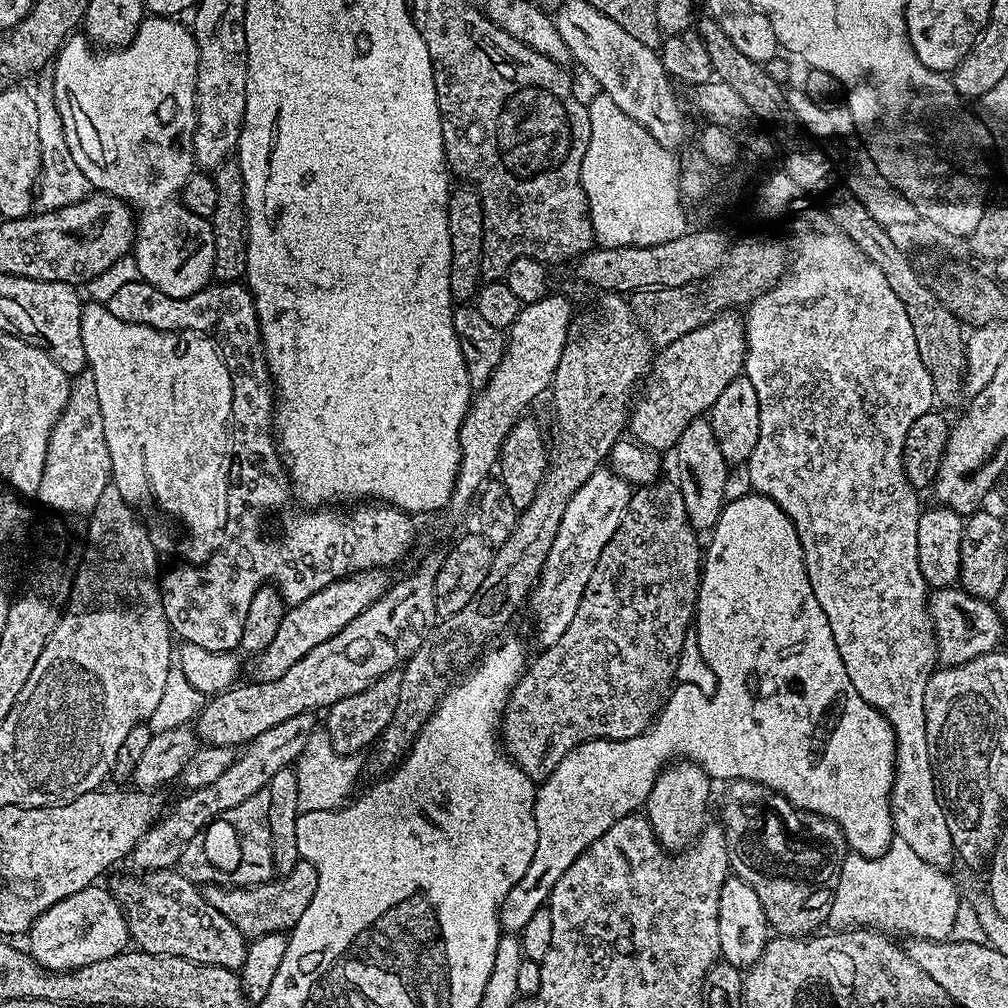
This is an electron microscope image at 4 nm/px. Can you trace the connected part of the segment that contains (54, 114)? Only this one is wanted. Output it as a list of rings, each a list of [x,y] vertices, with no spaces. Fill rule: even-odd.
[[[45,82],[40,89],[35,89],[34,95],[38,106],[38,146],[40,147],[40,179],[34,204],[37,209],[52,212],[55,208],[70,206],[74,202],[84,199],[89,195],[90,185],[83,167],[74,155],[65,117],[64,120],[60,117],[60,108],[56,105],[58,97],[53,85]],[[72,152],[74,157],[72,157]]]

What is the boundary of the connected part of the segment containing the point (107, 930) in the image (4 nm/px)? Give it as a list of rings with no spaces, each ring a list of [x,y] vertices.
[[[93,886],[90,888],[83,888],[78,890],[78,894],[70,894],[70,898],[62,898],[62,902],[54,902],[54,906],[50,906],[50,910],[46,910],[37,920],[34,921],[31,928],[26,933],[27,951],[37,960],[38,963],[44,968],[49,968],[51,972],[69,972],[75,968],[82,966],[90,966],[90,962],[102,962],[102,958],[114,958],[118,953],[125,951],[129,947],[130,937],[128,934],[128,920],[124,916],[123,910],[120,908],[119,902],[116,897],[112,895],[107,887],[100,888],[101,886]]]

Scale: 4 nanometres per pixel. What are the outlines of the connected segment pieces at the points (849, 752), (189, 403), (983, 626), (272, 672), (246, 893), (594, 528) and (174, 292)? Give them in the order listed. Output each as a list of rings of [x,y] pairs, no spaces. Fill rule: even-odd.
[[[759,494],[747,495],[740,496],[737,500],[729,499],[725,503],[715,528],[711,529],[712,541],[709,544],[707,541],[706,551],[702,556],[700,589],[696,595],[694,631],[698,638],[698,650],[702,650],[702,658],[706,662],[706,666],[710,666],[716,679],[714,691],[709,695],[703,688],[673,687],[670,695],[663,701],[658,715],[652,720],[648,731],[643,732],[641,736],[625,740],[588,740],[574,750],[570,750],[570,754],[566,754],[566,758],[562,758],[562,762],[558,762],[558,766],[536,789],[534,822],[538,830],[538,846],[534,850],[534,858],[530,858],[530,867],[526,869],[526,874],[522,874],[522,878],[518,878],[518,882],[506,894],[500,907],[500,926],[505,933],[520,933],[526,926],[526,922],[530,922],[530,918],[534,918],[536,911],[549,903],[558,878],[562,878],[562,874],[566,874],[566,870],[570,870],[570,866],[574,866],[576,859],[594,841],[602,838],[602,834],[606,834],[606,830],[610,830],[610,826],[614,826],[614,822],[643,809],[656,777],[677,758],[687,757],[699,764],[704,773],[711,776],[713,781],[747,778],[756,784],[766,786],[772,792],[777,792],[779,796],[785,796],[795,808],[830,818],[844,831],[849,849],[857,852],[859,856],[881,856],[892,845],[894,829],[892,827],[891,799],[892,783],[896,773],[896,735],[892,733],[888,719],[877,708],[870,706],[866,702],[866,698],[862,698],[862,694],[858,694],[858,690],[854,690],[854,686],[846,674],[846,666],[842,666],[842,658],[838,654],[838,646],[834,642],[834,634],[830,630],[826,610],[822,610],[822,606],[818,606],[818,598],[814,598],[814,586],[810,586],[810,578],[804,561],[804,547],[798,538],[798,530],[794,526],[794,522],[770,498]]]
[[[103,303],[88,304],[82,307],[82,346],[87,371],[94,378],[98,390],[98,407],[102,409],[102,430],[106,446],[110,446],[112,479],[114,487],[131,508],[146,521],[152,545],[159,553],[170,552],[180,556],[179,559],[191,564],[204,563],[219,547],[221,534],[228,520],[228,485],[230,473],[234,467],[230,455],[230,421],[232,419],[232,379],[230,370],[226,370],[224,358],[220,355],[216,341],[211,336],[195,330],[167,330],[151,328],[151,323],[137,322],[131,324],[122,318],[114,318]]]
[[[959,586],[937,588],[929,595],[928,612],[932,616],[932,626],[936,629],[936,647],[941,665],[965,664],[1001,647],[1000,639],[1006,632],[1006,626],[995,603],[971,596]]]
[[[369,568],[367,572],[355,572],[353,576],[336,580],[330,586],[318,590],[318,594],[310,594],[301,604],[293,604],[285,611],[282,626],[278,626],[278,634],[255,657],[252,664],[251,679],[255,683],[274,682],[274,678],[282,678],[294,662],[306,658],[314,646],[326,642],[326,638],[334,638],[342,626],[350,626],[350,622],[358,617],[372,603],[377,602],[386,594],[390,578],[383,568]]]
[[[303,858],[294,866],[294,870],[283,873],[279,878],[273,878],[266,884],[251,886],[205,884],[202,888],[206,902],[210,902],[210,906],[214,906],[218,914],[226,914],[226,918],[230,918],[230,922],[234,922],[234,926],[238,926],[238,930],[248,940],[262,938],[262,934],[291,932],[298,918],[302,918],[306,906],[310,906],[314,890],[318,890],[318,870],[314,864]]]
[[[601,466],[590,474],[590,478],[586,478],[586,482],[582,482],[582,486],[570,498],[539,581],[530,595],[530,604],[536,607],[540,615],[541,645],[558,642],[566,626],[570,626],[574,613],[578,611],[578,602],[582,602],[586,582],[590,582],[590,574],[594,574],[594,566],[598,566],[602,550],[606,550],[606,542],[610,542],[618,526],[622,526],[622,518],[630,506],[633,491],[633,485],[613,472],[611,467]]]
[[[179,199],[160,200],[138,208],[134,257],[139,279],[172,300],[185,300],[207,288],[215,270],[215,242],[211,223],[194,214]]]

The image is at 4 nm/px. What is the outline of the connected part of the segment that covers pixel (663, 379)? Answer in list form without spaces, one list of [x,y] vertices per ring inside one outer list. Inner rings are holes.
[[[729,310],[712,317],[706,326],[682,334],[678,342],[668,344],[655,353],[646,377],[648,393],[635,401],[630,412],[630,432],[643,447],[657,453],[675,449],[682,432],[696,419],[711,413],[718,394],[744,371],[744,322]]]

